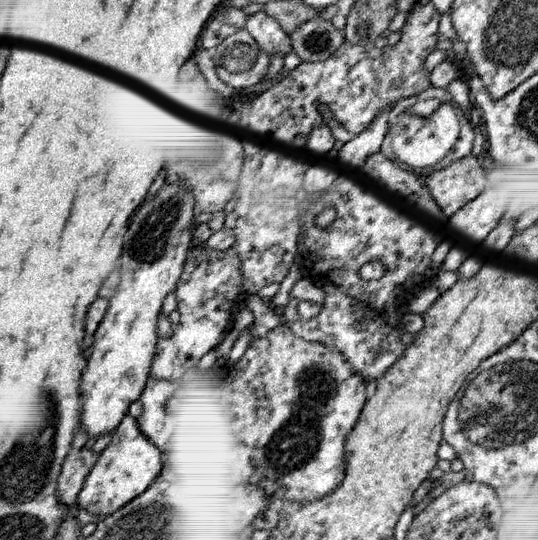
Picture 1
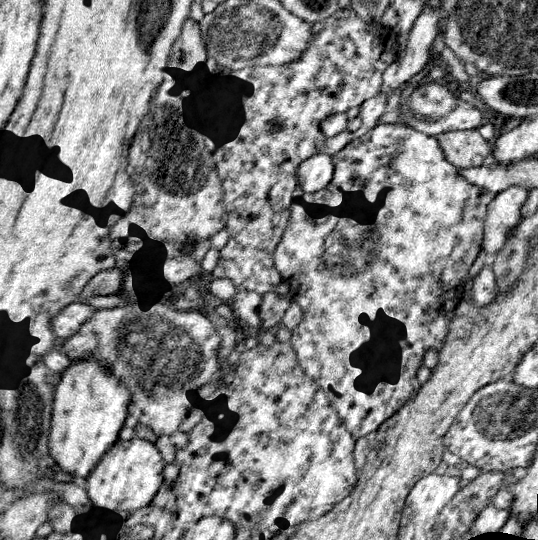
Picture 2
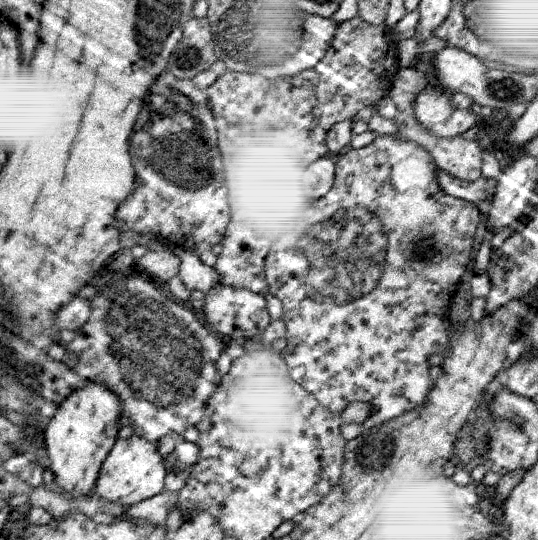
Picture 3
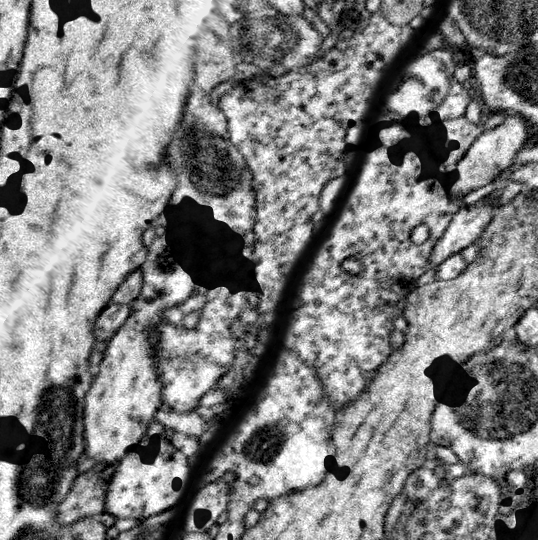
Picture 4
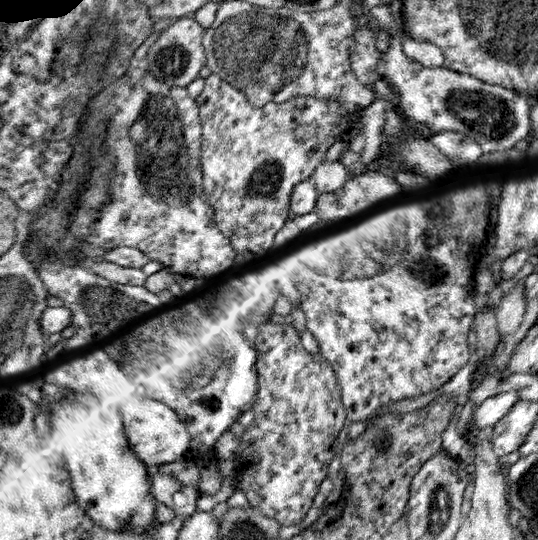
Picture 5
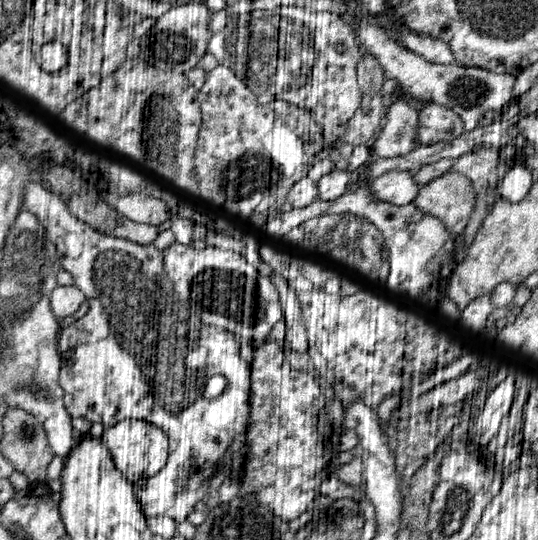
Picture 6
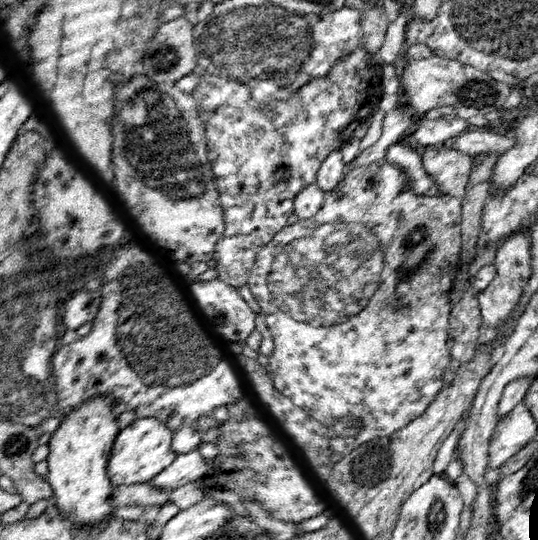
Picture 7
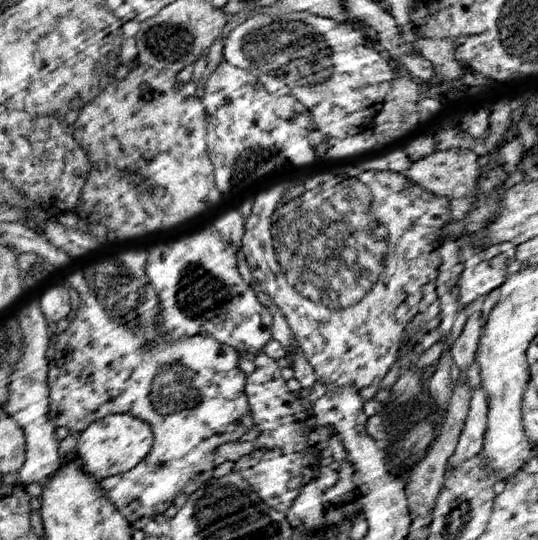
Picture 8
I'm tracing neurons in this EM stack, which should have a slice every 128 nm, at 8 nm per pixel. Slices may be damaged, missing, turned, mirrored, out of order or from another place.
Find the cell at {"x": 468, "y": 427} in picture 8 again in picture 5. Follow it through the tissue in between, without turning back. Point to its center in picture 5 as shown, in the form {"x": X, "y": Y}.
{"x": 487, "y": 414}

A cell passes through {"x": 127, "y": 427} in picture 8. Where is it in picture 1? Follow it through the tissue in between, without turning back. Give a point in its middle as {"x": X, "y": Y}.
{"x": 124, "y": 471}

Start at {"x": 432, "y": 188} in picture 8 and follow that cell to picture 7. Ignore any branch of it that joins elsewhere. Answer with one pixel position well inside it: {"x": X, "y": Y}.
{"x": 454, "y": 170}

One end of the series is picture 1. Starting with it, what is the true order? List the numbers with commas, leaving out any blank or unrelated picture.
1, 4, 2, 3, 7, 5, 6, 8

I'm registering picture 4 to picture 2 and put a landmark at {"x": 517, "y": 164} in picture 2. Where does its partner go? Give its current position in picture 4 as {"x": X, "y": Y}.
{"x": 498, "y": 161}

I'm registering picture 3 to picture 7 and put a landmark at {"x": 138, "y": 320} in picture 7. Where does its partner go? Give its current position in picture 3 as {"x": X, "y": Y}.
{"x": 117, "y": 336}

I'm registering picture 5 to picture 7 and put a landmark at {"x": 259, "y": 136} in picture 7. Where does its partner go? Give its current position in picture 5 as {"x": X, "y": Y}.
{"x": 252, "y": 141}

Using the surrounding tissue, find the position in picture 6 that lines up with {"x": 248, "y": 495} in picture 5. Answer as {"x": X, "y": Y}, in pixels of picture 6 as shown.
{"x": 234, "y": 504}

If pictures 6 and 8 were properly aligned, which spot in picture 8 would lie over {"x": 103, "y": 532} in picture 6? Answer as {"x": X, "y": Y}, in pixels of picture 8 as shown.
{"x": 81, "y": 539}

